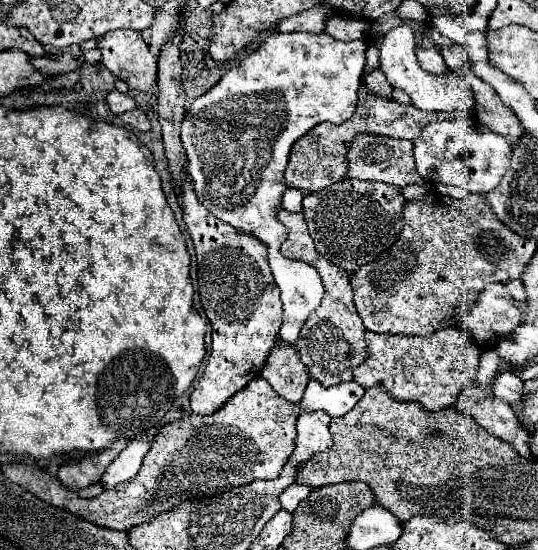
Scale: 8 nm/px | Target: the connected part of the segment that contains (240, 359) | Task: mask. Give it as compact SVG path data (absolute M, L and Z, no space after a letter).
M191 179L181 187L183 219L197 253L197 283L201 305L211 321L211 353L203 377L195 383L189 397L191 409L197 415L217 411L233 393L243 389L251 379L261 375L263 363L275 343L281 327L281 299L273 281L267 249L251 235L241 235L221 219L213 217L197 203L191 189Z

